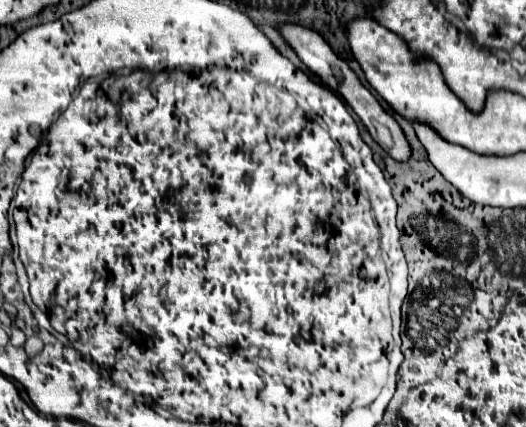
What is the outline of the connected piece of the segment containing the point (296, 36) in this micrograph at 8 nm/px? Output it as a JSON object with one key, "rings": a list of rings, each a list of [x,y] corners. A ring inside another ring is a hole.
{"rings":[[[278,26],[278,32],[280,32],[282,38],[286,40],[286,44],[296,52],[296,56],[306,64],[306,68],[308,68],[314,76],[318,76],[318,78],[322,80],[322,84],[328,84],[330,90],[334,90],[334,92],[338,92],[340,96],[344,96],[344,100],[348,102],[348,106],[360,116],[360,120],[362,120],[364,126],[368,128],[370,136],[372,136],[394,160],[408,160],[408,158],[410,158],[410,146],[408,146],[408,142],[406,142],[406,138],[404,138],[402,128],[396,124],[394,116],[388,114],[388,112],[380,106],[380,102],[374,98],[374,94],[370,94],[370,90],[366,90],[366,88],[360,84],[358,76],[350,70],[350,66],[348,66],[342,58],[338,58],[338,56],[332,52],[332,48],[326,44],[326,40],[324,40],[318,32],[314,32],[314,30],[304,30],[304,26]],[[380,128],[384,128],[384,130],[388,132],[388,140],[380,134]]]}

